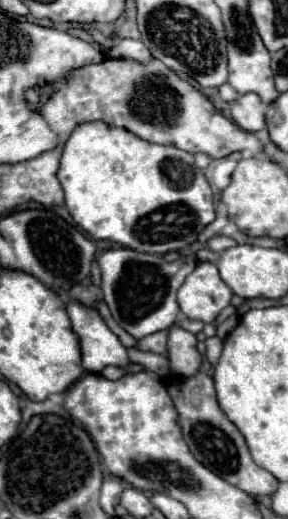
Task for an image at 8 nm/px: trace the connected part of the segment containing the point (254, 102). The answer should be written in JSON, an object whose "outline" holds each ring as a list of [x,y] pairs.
{"outline":[[[255,93],[239,95],[239,99],[231,103],[231,115],[233,121],[245,131],[255,133],[265,129],[265,105]]]}

